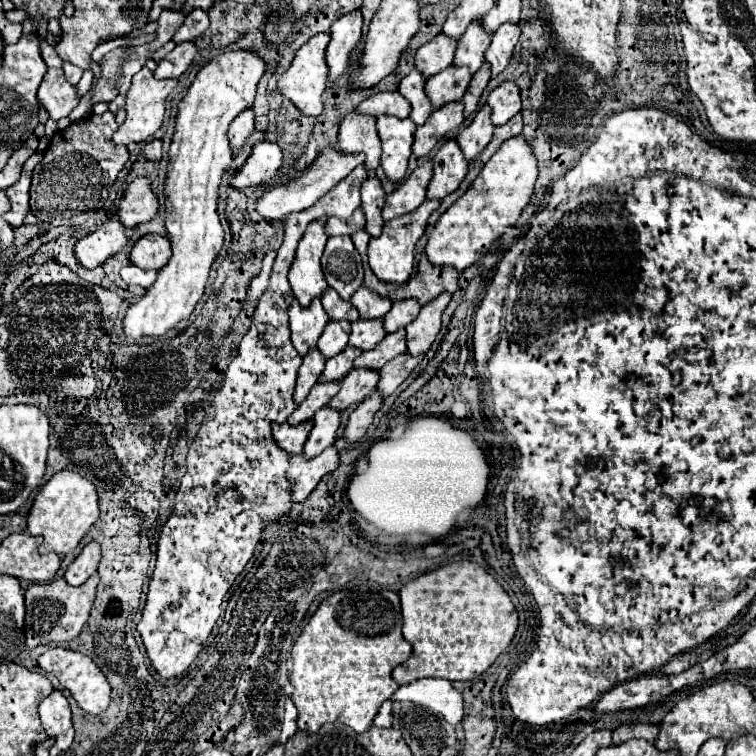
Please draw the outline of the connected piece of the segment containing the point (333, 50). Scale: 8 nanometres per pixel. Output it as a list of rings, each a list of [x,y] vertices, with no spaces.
[[[360,9],[340,17],[330,27],[330,43],[326,49],[326,61],[330,67],[328,85],[334,85],[336,77],[342,75],[342,71],[348,69],[350,53],[360,43],[362,35],[362,13]]]

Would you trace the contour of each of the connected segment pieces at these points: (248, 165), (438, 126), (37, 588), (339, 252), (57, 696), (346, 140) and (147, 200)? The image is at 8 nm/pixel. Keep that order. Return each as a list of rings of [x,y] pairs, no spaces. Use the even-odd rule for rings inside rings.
[[[270,141],[254,143],[246,163],[230,177],[230,185],[236,189],[262,185],[274,179],[280,165],[282,165],[282,151],[276,143]]]
[[[452,101],[450,105],[442,105],[442,109],[432,111],[424,125],[420,125],[414,133],[412,153],[416,157],[426,157],[438,145],[442,137],[450,133],[450,129],[458,129],[464,121],[464,105],[462,101]]]
[[[94,573],[84,585],[72,587],[64,579],[44,583],[44,585],[30,585],[26,589],[26,649],[34,649],[38,645],[50,645],[50,643],[66,643],[78,637],[80,629],[84,627],[90,607],[96,595],[98,575]]]
[[[350,235],[328,239],[322,255],[322,269],[328,285],[336,289],[342,299],[348,299],[362,285],[362,257],[354,249]]]
[[[52,691],[42,703],[40,703],[40,719],[48,733],[48,737],[54,739],[54,749],[68,751],[74,741],[74,727],[70,719],[70,705],[66,697],[60,691]]]
[[[350,113],[340,123],[338,149],[344,153],[362,153],[366,155],[366,167],[372,173],[380,165],[380,139],[376,133],[376,119],[360,113]]]
[[[136,177],[124,197],[120,199],[120,205],[118,205],[118,221],[122,221],[122,225],[126,229],[132,229],[140,223],[146,223],[150,221],[158,211],[158,201],[156,201],[156,195],[154,191],[150,189],[150,183],[146,177]]]

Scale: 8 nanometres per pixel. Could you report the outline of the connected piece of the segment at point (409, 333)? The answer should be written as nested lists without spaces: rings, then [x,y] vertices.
[[[440,293],[434,301],[426,303],[418,317],[406,325],[406,339],[408,339],[408,353],[422,355],[434,343],[440,331],[440,317],[450,301],[450,293]]]

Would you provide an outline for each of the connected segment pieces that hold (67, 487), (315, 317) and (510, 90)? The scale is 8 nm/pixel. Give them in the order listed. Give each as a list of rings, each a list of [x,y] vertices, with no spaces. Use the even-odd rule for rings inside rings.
[[[58,471],[50,477],[50,481],[36,495],[32,509],[28,513],[28,533],[34,537],[42,537],[42,553],[54,551],[58,555],[66,555],[74,551],[84,537],[84,533],[98,519],[98,493],[94,483],[84,479],[74,471]]]
[[[316,297],[312,301],[312,305],[308,305],[306,309],[302,309],[302,305],[298,305],[298,301],[294,301],[288,309],[288,317],[290,317],[292,343],[300,355],[306,355],[310,347],[316,347],[318,337],[322,335],[322,329],[330,321],[328,313],[324,311],[324,307],[320,303],[320,297]]]
[[[514,81],[500,83],[494,91],[490,91],[488,105],[492,107],[492,123],[504,125],[522,109],[520,107],[520,87]]]

